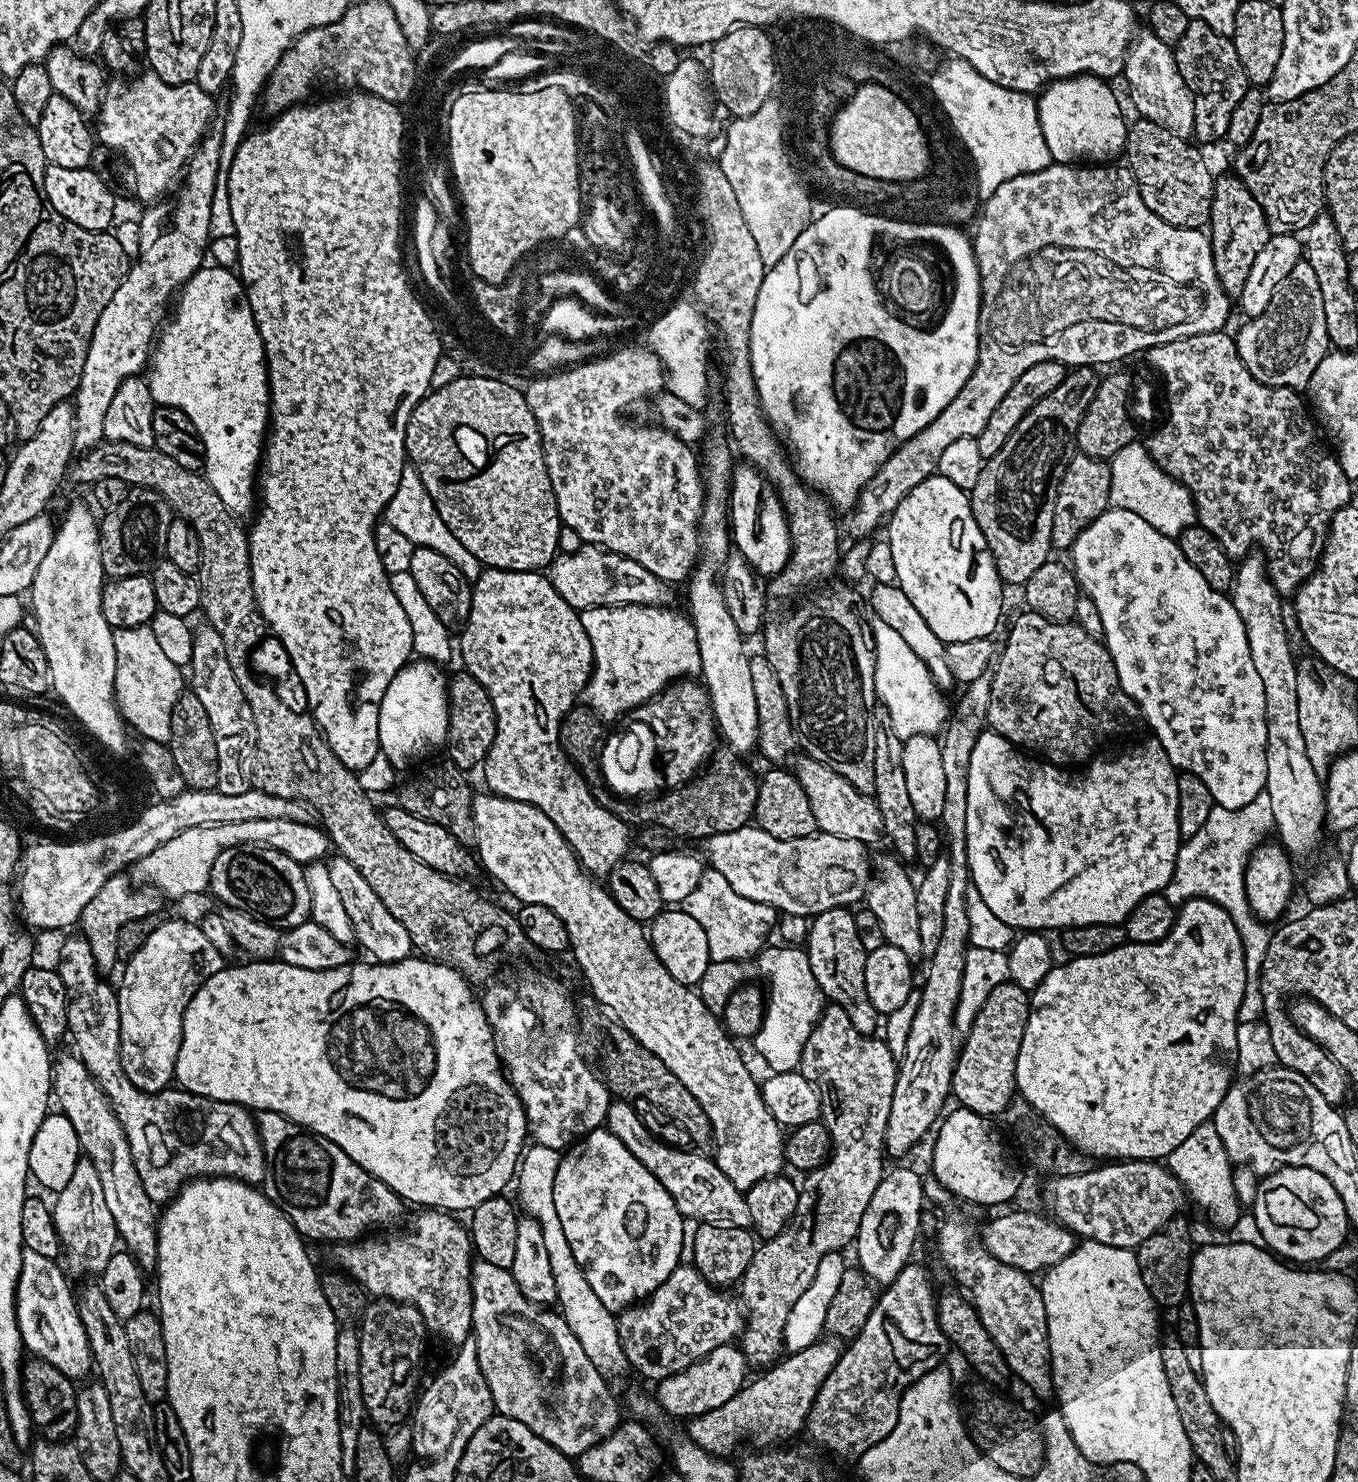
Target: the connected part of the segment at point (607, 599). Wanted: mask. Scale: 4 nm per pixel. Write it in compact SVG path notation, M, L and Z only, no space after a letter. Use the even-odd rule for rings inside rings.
M582 546L577 552L557 555L550 565L550 583L562 598L566 598L568 605L577 610L618 604L664 606L669 603L669 585L646 570L646 566L638 566L638 562L630 558L595 546Z

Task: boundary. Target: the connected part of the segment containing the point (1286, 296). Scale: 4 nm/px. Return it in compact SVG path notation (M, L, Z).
M1301 258L1272 295L1266 311L1244 323L1248 324L1241 326L1234 339L1246 370L1267 388L1307 389L1314 370L1318 370L1318 362L1330 351L1322 294L1310 262Z

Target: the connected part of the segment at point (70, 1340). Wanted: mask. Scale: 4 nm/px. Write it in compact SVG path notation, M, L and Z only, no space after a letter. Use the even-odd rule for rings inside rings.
M25 1251L22 1258L22 1274L18 1278L16 1287L15 1306L18 1328L24 1339L25 1349L35 1359L50 1362L50 1366L54 1366L54 1370L62 1370L62 1374L69 1376L73 1382L80 1382L85 1379L83 1376L88 1371L90 1373L93 1371L92 1351L90 1342L86 1338L86 1330L82 1326L77 1293L72 1293L72 1288L68 1285L68 1280L58 1265L56 1260L42 1258L42 1254Z

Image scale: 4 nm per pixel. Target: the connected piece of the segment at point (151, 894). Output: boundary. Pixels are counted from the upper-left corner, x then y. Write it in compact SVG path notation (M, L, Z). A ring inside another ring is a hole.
M117 874L104 883L102 890L98 890L98 894L90 898L90 902L86 902L86 910L82 910L78 921L78 932L90 946L90 954L94 954L94 962L101 973L108 974L118 963L118 930L122 930L126 922L134 922L134 918L157 915L161 911L160 900L162 901L161 893L156 889L137 886L127 875Z

